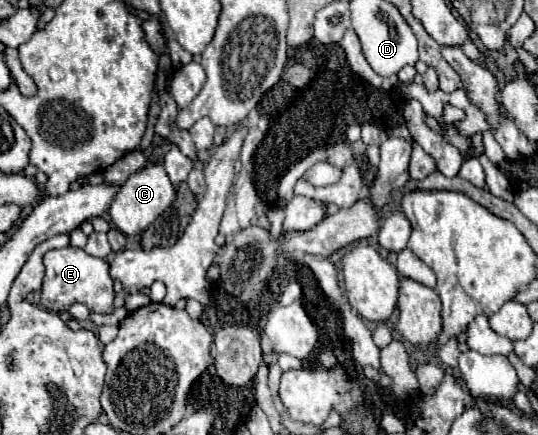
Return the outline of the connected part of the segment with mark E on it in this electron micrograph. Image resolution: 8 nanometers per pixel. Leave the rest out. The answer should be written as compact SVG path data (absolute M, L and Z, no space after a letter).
M63 247L45 253L45 277L43 277L43 291L41 291L41 305L49 311L63 313L73 303L87 305L93 313L113 313L113 279L109 275L109 263L105 259L93 257L79 247Z

